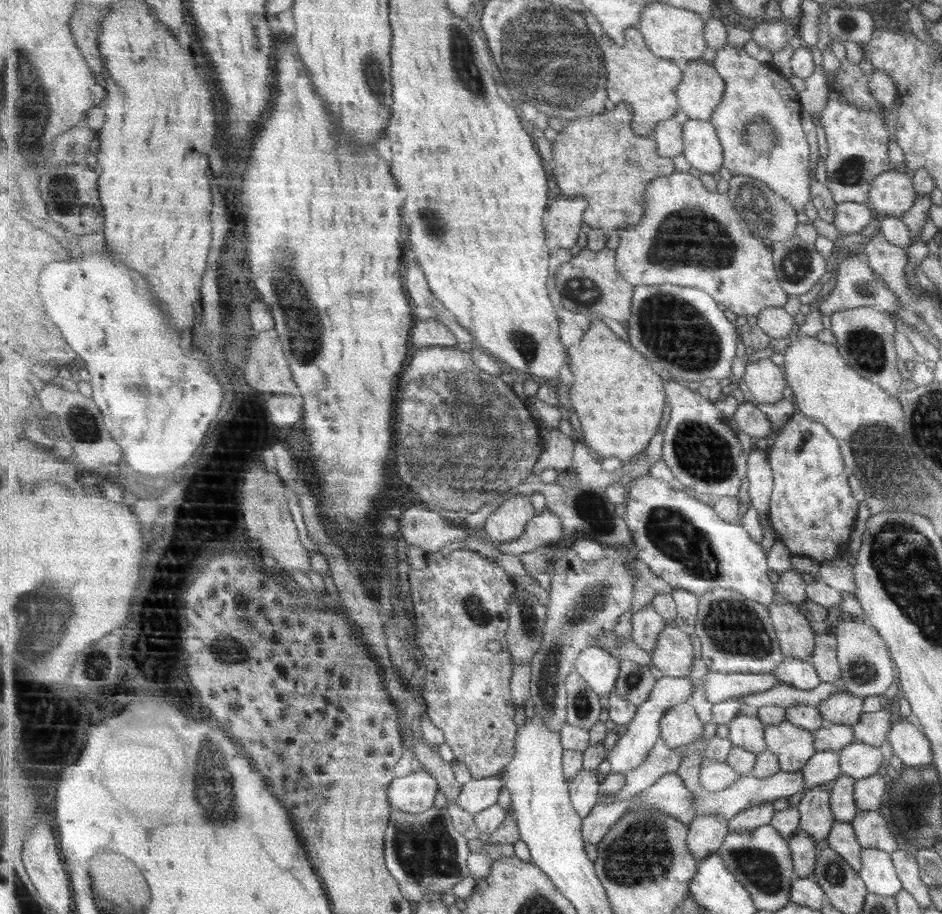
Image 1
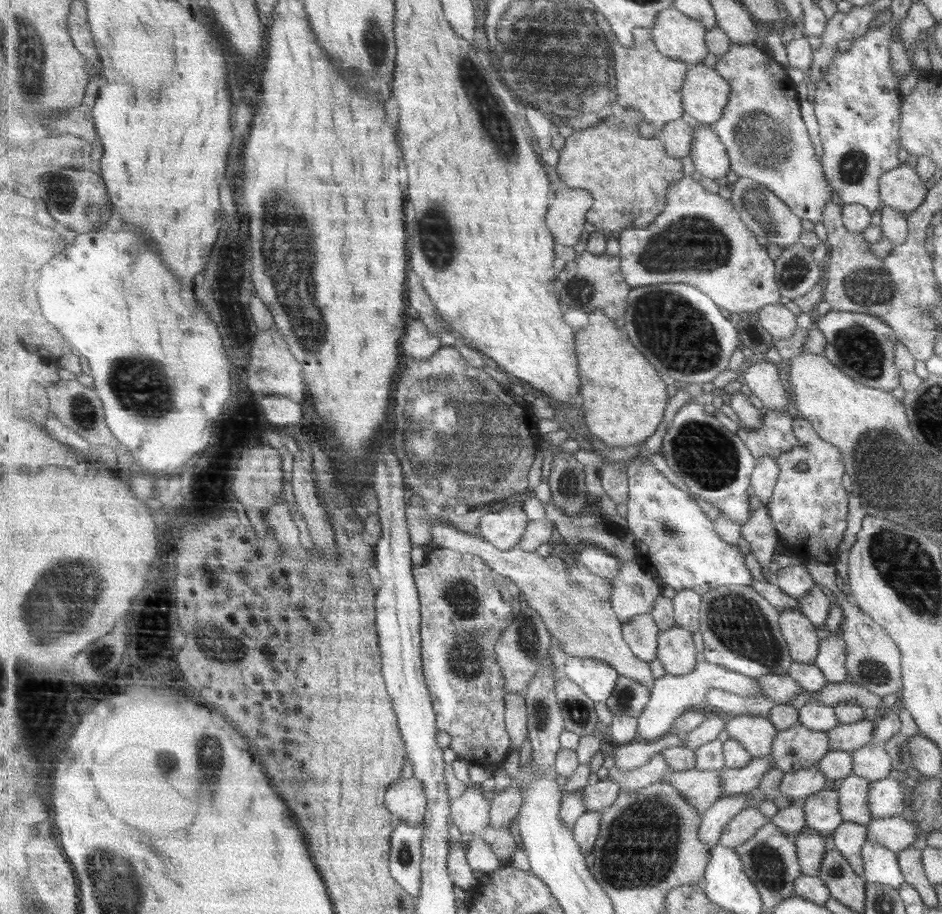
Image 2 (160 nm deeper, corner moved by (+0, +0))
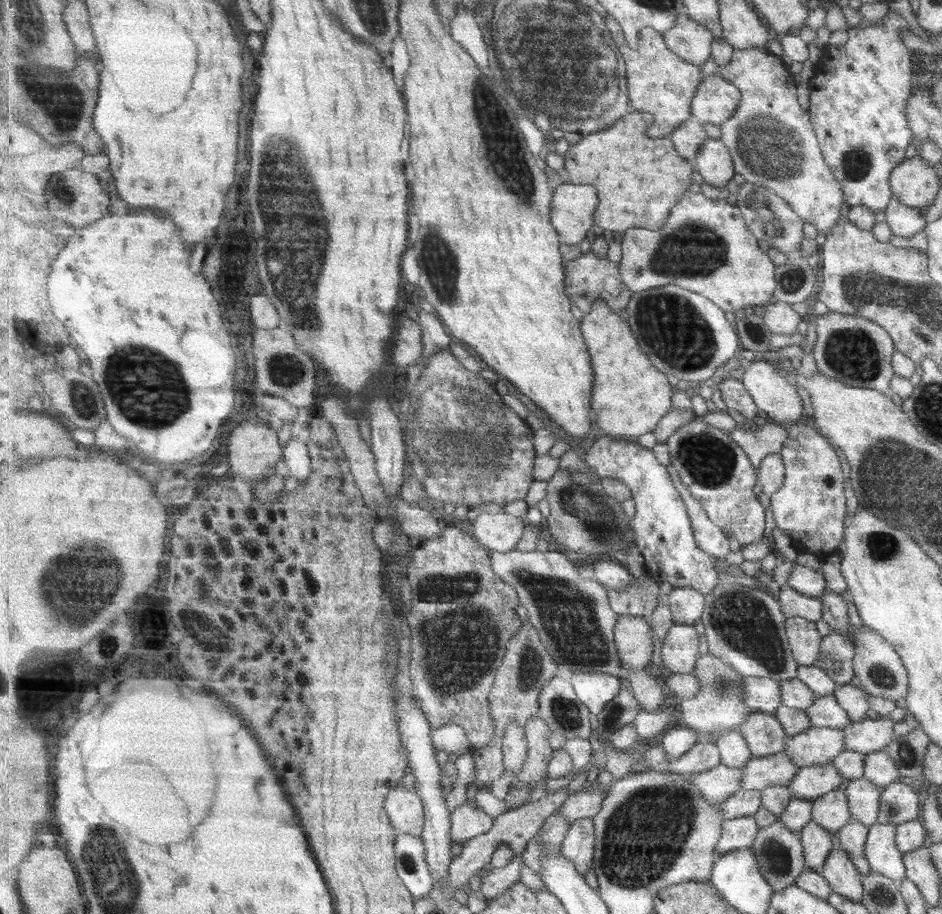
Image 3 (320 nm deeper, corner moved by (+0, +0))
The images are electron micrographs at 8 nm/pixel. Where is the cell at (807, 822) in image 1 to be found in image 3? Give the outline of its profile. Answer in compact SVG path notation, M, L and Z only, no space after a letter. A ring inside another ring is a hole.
M837 789L812 799L810 803L811 821L822 826L830 834L838 832L845 823L851 820L846 796Z

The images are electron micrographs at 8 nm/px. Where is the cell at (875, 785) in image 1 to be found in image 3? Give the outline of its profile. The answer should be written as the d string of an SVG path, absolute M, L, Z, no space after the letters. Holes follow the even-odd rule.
M897 780L881 788L876 822L901 824L919 819L920 809L915 790L907 781Z

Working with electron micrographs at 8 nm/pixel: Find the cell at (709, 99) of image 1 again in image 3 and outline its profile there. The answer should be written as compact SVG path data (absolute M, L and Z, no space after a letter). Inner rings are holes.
M719 71L707 75L699 85L692 102L692 113L702 123L717 126L726 123L736 114L741 104L742 92Z

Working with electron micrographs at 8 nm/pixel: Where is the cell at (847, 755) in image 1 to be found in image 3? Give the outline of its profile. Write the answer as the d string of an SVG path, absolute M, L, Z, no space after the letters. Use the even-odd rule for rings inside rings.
M883 749L864 755L862 777L879 788L901 779L893 759Z

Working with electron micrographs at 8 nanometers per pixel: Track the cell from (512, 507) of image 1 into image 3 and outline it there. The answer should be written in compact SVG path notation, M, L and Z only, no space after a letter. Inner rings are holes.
M483 514L475 522L475 538L481 545L497 552L511 552L518 548L526 531L525 523L512 514Z

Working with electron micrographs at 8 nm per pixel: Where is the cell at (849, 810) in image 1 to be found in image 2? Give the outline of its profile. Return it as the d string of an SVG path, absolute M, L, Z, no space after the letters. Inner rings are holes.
M847 775L834 785L838 794L838 811L845 822L863 825L870 821L867 808L869 782L860 776Z

